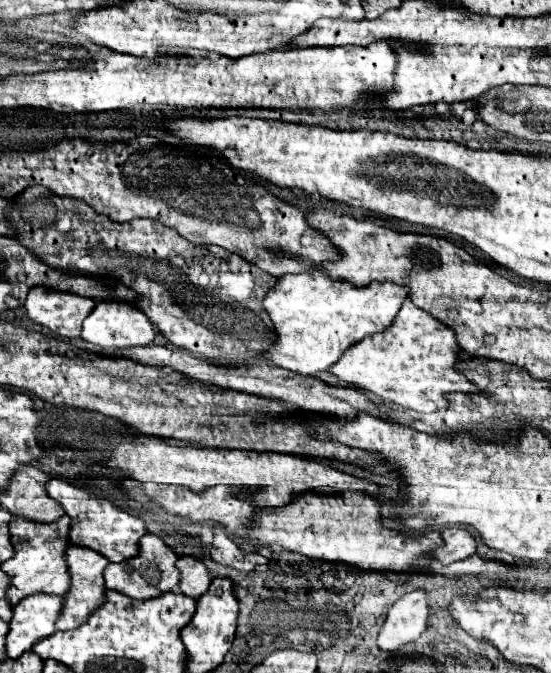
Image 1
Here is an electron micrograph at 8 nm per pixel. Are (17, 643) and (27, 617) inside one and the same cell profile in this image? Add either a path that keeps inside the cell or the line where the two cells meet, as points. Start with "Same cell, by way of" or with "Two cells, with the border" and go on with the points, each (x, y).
Same cell, by way of (28, 640)

